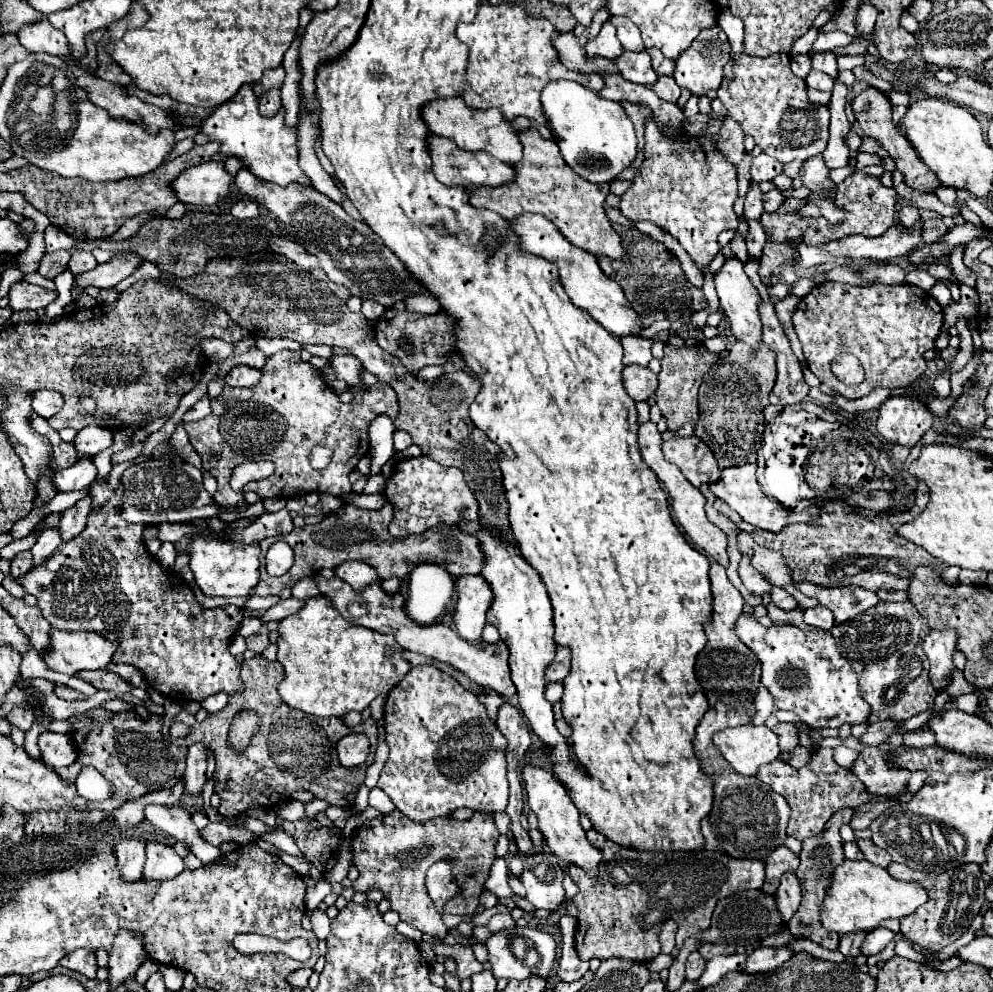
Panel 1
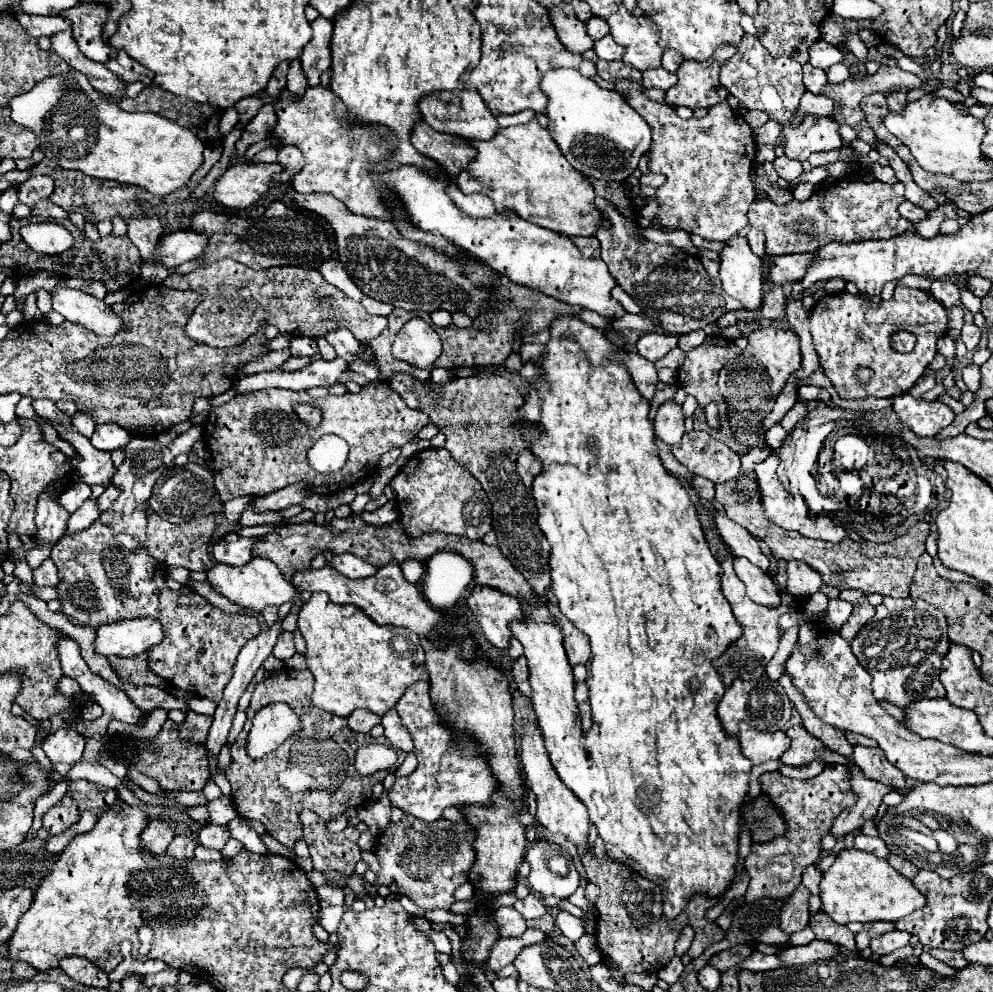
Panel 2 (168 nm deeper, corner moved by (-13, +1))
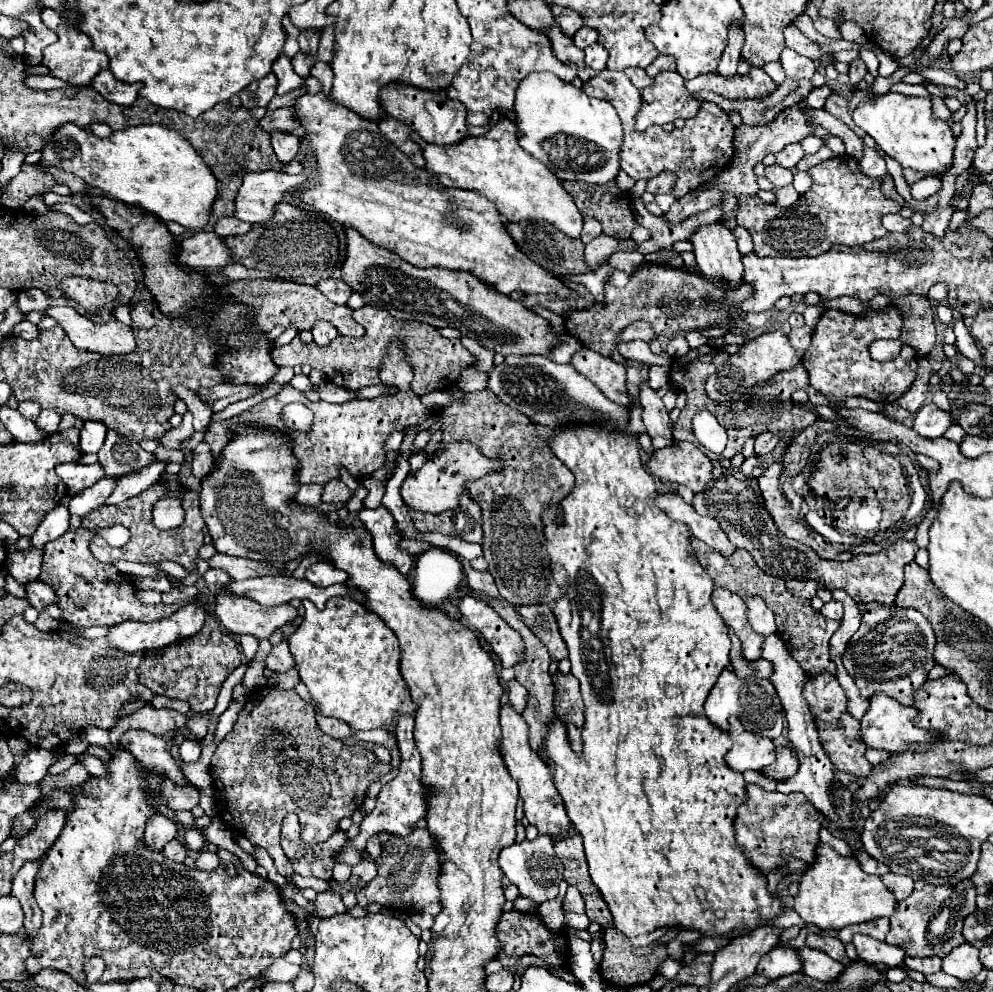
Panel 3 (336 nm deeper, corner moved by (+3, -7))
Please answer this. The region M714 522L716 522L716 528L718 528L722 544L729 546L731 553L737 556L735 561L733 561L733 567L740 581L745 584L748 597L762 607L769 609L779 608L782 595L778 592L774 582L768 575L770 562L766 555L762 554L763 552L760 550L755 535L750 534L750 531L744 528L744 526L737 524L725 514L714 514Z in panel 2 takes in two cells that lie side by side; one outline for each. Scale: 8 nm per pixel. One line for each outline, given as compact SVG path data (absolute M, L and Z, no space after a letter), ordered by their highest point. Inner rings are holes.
M714 514L714 522L722 544L729 546L731 553L749 560L751 564L758 566L759 570L769 574L770 562L766 555L762 554L755 535L750 534L744 526L737 524L725 514Z
M736 557L733 567L740 581L745 584L746 594L754 603L769 609L779 608L782 595L769 575L741 557Z

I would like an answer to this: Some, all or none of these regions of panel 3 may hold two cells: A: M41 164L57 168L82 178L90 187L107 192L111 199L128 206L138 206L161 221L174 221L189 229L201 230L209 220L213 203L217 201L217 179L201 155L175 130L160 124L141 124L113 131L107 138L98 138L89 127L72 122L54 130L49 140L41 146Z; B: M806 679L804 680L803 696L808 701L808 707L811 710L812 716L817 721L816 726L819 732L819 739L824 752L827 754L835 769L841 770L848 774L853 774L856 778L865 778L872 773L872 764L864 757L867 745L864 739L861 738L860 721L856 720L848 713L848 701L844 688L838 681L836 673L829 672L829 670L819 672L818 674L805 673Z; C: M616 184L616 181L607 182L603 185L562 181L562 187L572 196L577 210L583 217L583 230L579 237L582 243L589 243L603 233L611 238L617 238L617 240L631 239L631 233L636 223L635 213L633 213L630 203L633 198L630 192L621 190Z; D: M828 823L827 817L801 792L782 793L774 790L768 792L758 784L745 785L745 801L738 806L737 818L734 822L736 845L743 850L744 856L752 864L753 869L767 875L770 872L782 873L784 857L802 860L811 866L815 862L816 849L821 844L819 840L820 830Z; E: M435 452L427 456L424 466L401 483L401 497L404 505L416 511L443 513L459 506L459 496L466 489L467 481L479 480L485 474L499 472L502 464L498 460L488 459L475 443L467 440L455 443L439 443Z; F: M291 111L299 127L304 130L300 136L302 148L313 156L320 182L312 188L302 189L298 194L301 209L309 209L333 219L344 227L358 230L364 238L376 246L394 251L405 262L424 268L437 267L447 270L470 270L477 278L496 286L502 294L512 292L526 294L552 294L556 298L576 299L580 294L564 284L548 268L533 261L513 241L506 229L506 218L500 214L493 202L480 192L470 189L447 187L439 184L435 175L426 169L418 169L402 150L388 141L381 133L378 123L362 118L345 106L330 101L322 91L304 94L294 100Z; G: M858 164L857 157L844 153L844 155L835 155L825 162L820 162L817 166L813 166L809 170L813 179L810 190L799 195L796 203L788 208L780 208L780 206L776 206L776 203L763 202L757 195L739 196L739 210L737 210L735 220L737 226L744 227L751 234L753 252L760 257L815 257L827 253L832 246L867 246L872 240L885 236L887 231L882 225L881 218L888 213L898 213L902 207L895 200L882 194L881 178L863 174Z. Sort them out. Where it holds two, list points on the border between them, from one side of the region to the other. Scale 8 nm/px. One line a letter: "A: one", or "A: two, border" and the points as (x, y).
A: one
B: two, border (847, 713), (845, 712), (840, 717), (839, 725), (821, 720), (817, 721)
C: two, border (583, 217), (585, 215), (595, 217), (599, 221), (602, 233)
D: one
E: one
F: one
G: one

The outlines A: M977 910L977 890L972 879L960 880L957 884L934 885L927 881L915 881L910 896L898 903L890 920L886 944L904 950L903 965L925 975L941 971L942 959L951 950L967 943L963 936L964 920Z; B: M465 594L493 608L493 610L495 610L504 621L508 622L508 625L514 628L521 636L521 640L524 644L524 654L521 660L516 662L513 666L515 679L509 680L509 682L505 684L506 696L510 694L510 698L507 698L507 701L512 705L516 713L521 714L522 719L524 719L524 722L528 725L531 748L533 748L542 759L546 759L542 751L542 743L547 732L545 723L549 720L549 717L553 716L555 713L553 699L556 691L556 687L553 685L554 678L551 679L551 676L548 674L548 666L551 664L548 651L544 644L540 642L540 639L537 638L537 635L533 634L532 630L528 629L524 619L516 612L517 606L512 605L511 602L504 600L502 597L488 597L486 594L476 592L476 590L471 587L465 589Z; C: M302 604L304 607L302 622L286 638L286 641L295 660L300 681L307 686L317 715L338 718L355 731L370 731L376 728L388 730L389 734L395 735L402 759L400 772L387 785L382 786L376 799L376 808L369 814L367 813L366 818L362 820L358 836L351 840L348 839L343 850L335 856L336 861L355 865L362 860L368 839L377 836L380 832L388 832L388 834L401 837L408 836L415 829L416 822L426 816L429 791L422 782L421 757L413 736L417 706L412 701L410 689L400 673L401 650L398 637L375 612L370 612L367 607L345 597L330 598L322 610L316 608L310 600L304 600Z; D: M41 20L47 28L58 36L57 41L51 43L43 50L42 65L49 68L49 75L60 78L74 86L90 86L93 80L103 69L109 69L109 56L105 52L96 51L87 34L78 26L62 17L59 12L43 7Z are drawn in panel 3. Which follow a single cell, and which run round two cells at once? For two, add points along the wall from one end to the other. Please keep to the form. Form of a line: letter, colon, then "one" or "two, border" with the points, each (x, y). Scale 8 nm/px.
A: two, border (906, 955), (937, 955), (941, 959)
B: two, border (515, 678), (526, 691), (525, 703), (521, 713)
C: two, border (414, 715), (403, 713), (393, 725), (395, 734)
D: one

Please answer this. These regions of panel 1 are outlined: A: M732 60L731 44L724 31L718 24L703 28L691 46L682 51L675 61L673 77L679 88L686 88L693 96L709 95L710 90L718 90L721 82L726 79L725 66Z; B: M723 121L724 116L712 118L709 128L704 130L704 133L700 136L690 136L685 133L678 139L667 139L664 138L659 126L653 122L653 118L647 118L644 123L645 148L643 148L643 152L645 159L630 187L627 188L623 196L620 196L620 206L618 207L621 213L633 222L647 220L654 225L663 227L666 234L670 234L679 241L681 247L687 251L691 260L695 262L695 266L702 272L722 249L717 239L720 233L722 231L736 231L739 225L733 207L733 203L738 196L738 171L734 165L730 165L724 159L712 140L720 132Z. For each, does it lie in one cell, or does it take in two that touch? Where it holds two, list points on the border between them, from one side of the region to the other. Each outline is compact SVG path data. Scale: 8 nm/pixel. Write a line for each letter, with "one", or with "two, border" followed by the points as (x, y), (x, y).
A: one
B: one

